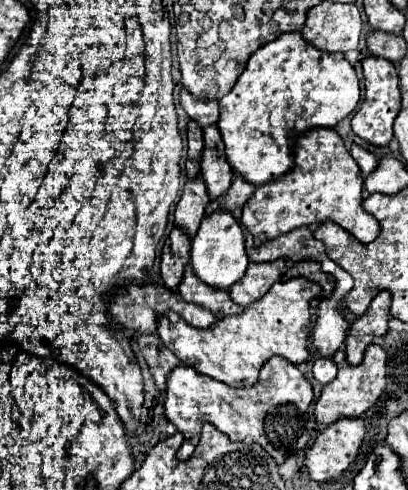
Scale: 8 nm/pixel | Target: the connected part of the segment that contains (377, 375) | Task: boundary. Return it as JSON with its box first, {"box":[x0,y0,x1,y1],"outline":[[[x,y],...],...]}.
{"box":[315,345,387,425],"outline":[[[369,345],[367,347],[367,357],[363,359],[361,365],[353,367],[347,363],[345,355],[343,355],[343,349],[339,349],[335,355],[333,355],[335,363],[339,365],[339,373],[335,377],[333,383],[327,383],[321,391],[321,397],[317,399],[315,403],[315,419],[317,423],[323,423],[323,425],[329,425],[333,421],[339,421],[341,417],[361,417],[369,407],[373,407],[377,403],[377,399],[383,395],[385,391],[385,369],[387,369],[387,355],[385,355],[385,349],[381,345]]]}

